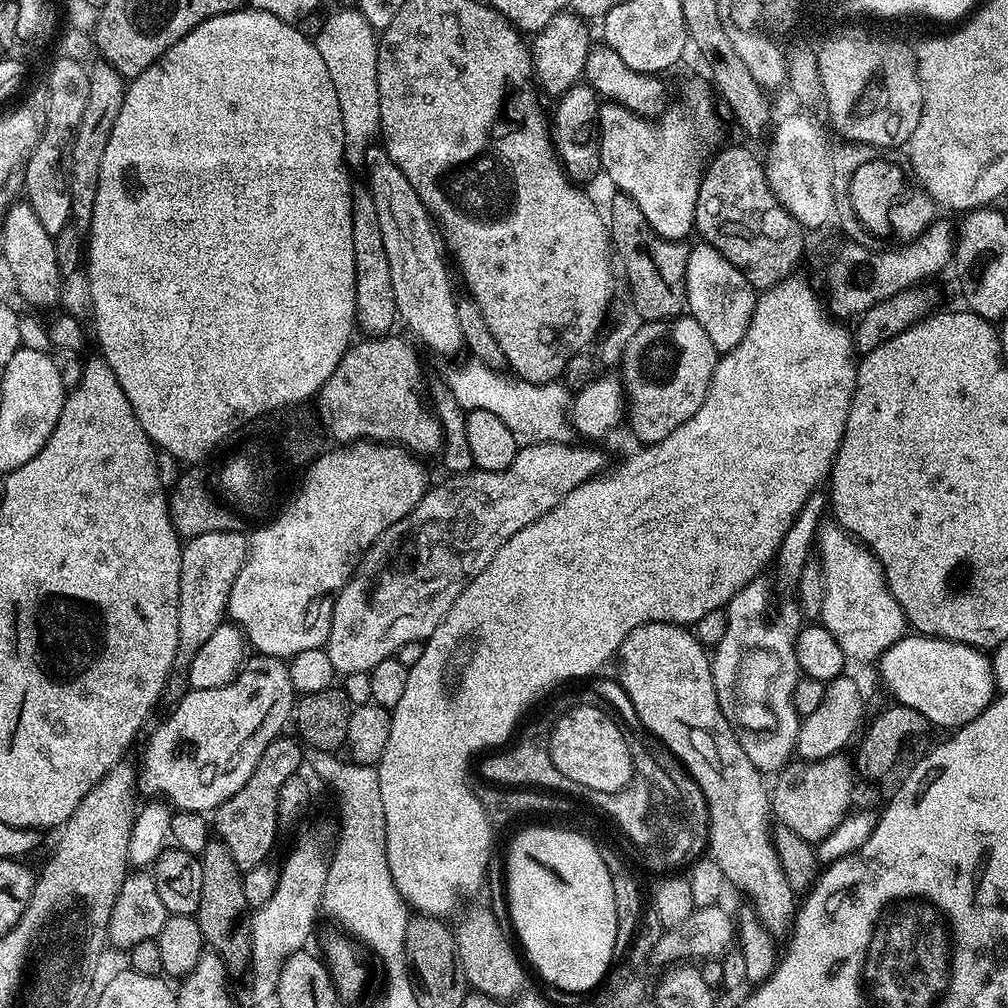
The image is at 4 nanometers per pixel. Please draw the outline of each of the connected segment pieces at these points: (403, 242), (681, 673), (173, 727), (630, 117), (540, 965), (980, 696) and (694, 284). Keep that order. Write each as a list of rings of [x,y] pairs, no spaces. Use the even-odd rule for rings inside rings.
[[[383,146],[368,148],[365,163],[372,167],[366,187],[372,193],[378,206],[378,219],[382,221],[382,242],[386,246],[386,258],[390,258],[390,278],[394,282],[399,319],[408,320],[409,330],[430,351],[440,356],[452,356],[465,347],[458,322],[458,300],[452,297],[448,268],[444,265],[446,256],[434,221],[428,215],[428,207],[418,194],[414,194],[414,186],[410,186],[406,174],[394,166]]]
[[[643,624],[624,639],[618,653],[619,660],[619,684],[633,702],[641,725],[678,761],[684,756],[712,756],[712,748],[704,752],[704,724],[724,724],[726,720],[720,720],[722,712],[716,712],[718,694],[714,690],[712,661],[705,645],[687,627],[678,624]]]
[[[256,654],[253,657],[241,667],[231,684],[217,688],[192,688],[175,701],[173,708],[176,709],[153,730],[144,748],[144,765],[138,768],[138,784],[143,791],[145,788],[148,792],[158,792],[162,795],[159,797],[170,801],[171,807],[181,812],[208,814],[246,786],[266,746],[285,731],[284,723],[289,723],[294,707],[287,663],[279,656]]]
[[[697,102],[677,103],[673,108],[671,105],[657,120],[635,116],[620,104],[605,103],[598,112],[598,131],[603,175],[608,175],[619,191],[638,202],[638,210],[646,214],[646,222],[650,222],[650,226],[663,240],[683,241],[688,238],[684,236],[691,234],[692,224],[697,223],[696,203],[700,179],[704,176],[706,161],[713,155],[712,147],[720,136],[720,124]]]
[[[528,828],[513,838],[508,848],[508,908],[516,927],[515,939],[526,960],[528,955],[527,963],[540,971],[546,983],[564,992],[588,992],[607,974],[612,952],[617,951],[612,874],[595,842],[580,832]]]
[[[905,634],[894,645],[885,650],[878,661],[880,676],[884,684],[893,692],[899,703],[913,707],[920,714],[924,714],[929,725],[947,730],[955,730],[974,722],[982,710],[992,705],[998,689],[996,679],[992,673],[991,659],[981,649],[971,648],[969,644],[959,644],[953,640],[941,640],[938,636],[922,636],[919,634]]]
[[[692,244],[686,262],[686,308],[696,319],[698,326],[706,330],[717,353],[734,350],[750,326],[750,318],[756,309],[757,289],[720,253],[713,244]]]

